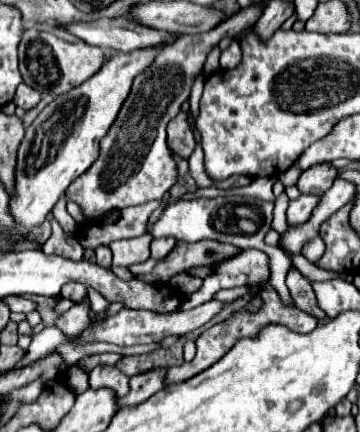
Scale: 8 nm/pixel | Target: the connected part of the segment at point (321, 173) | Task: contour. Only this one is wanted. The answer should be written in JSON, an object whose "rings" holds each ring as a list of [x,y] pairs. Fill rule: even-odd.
{"rings":[[[315,164],[311,168],[307,168],[297,182],[297,188],[301,190],[301,194],[317,194],[323,196],[335,182],[337,178],[337,168],[333,168],[331,164]]]}

